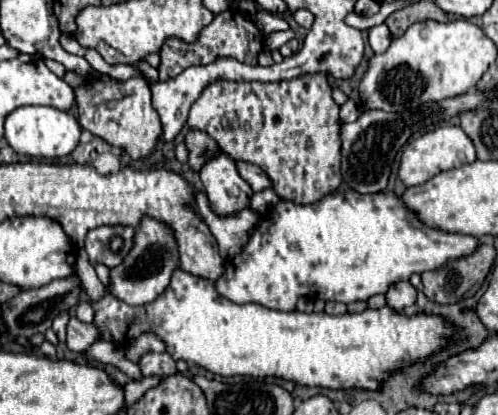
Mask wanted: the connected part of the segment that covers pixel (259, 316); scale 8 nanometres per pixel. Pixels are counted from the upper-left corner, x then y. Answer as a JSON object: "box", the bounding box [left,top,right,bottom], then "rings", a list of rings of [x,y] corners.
{"box":[91,268,455,390],"rings":[[[181,268],[175,270],[171,284],[167,290],[155,298],[149,304],[143,306],[129,306],[123,300],[105,294],[103,298],[91,302],[95,318],[93,326],[99,330],[103,340],[109,340],[117,346],[125,346],[127,342],[139,338],[145,332],[153,332],[159,336],[167,352],[173,356],[173,360],[185,360],[195,362],[197,366],[219,374],[219,376],[275,376],[283,380],[291,380],[303,386],[323,386],[323,388],[371,388],[377,390],[383,382],[383,378],[389,376],[389,372],[407,366],[411,362],[421,362],[441,350],[447,344],[449,334],[455,332],[455,328],[445,322],[441,316],[427,316],[427,314],[397,314],[391,308],[379,308],[379,310],[365,310],[361,314],[343,314],[343,316],[331,316],[325,312],[279,312],[269,310],[259,304],[235,304],[223,296],[217,294],[215,284],[207,282],[205,278],[197,278],[193,274],[183,272]]]}

